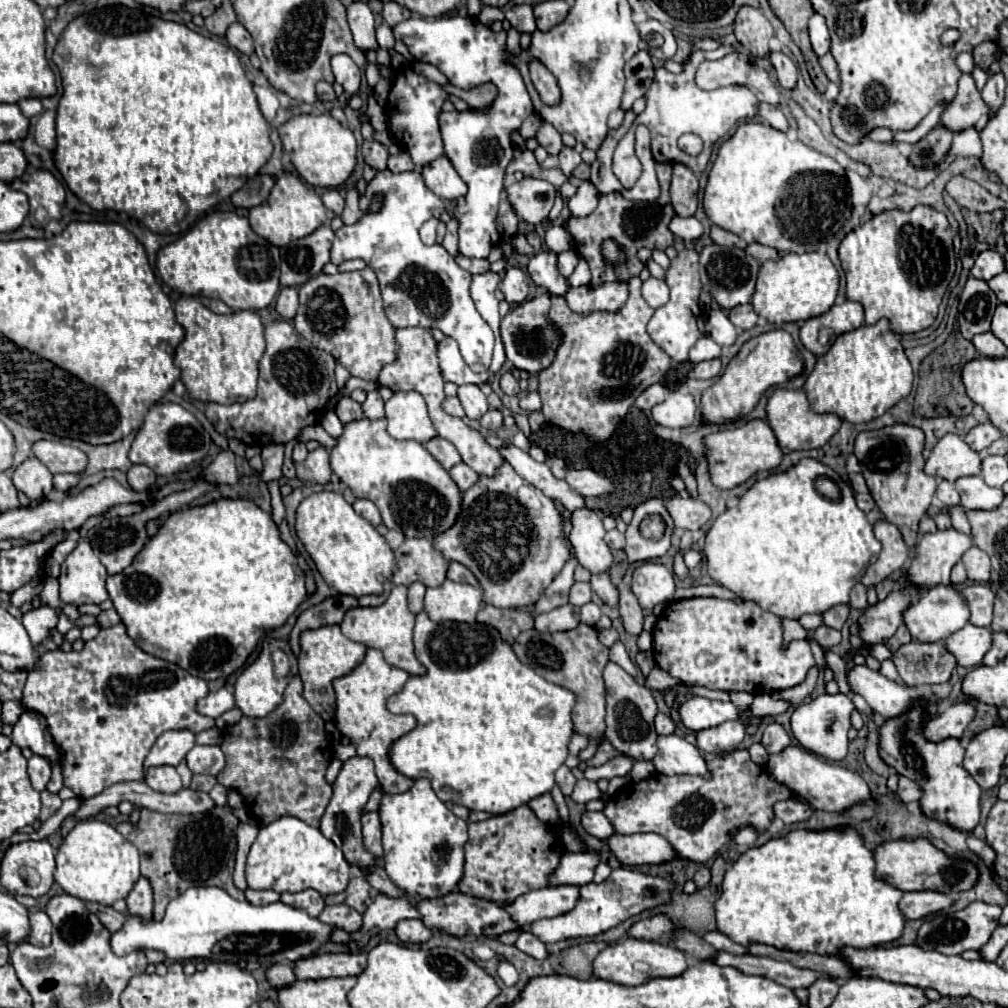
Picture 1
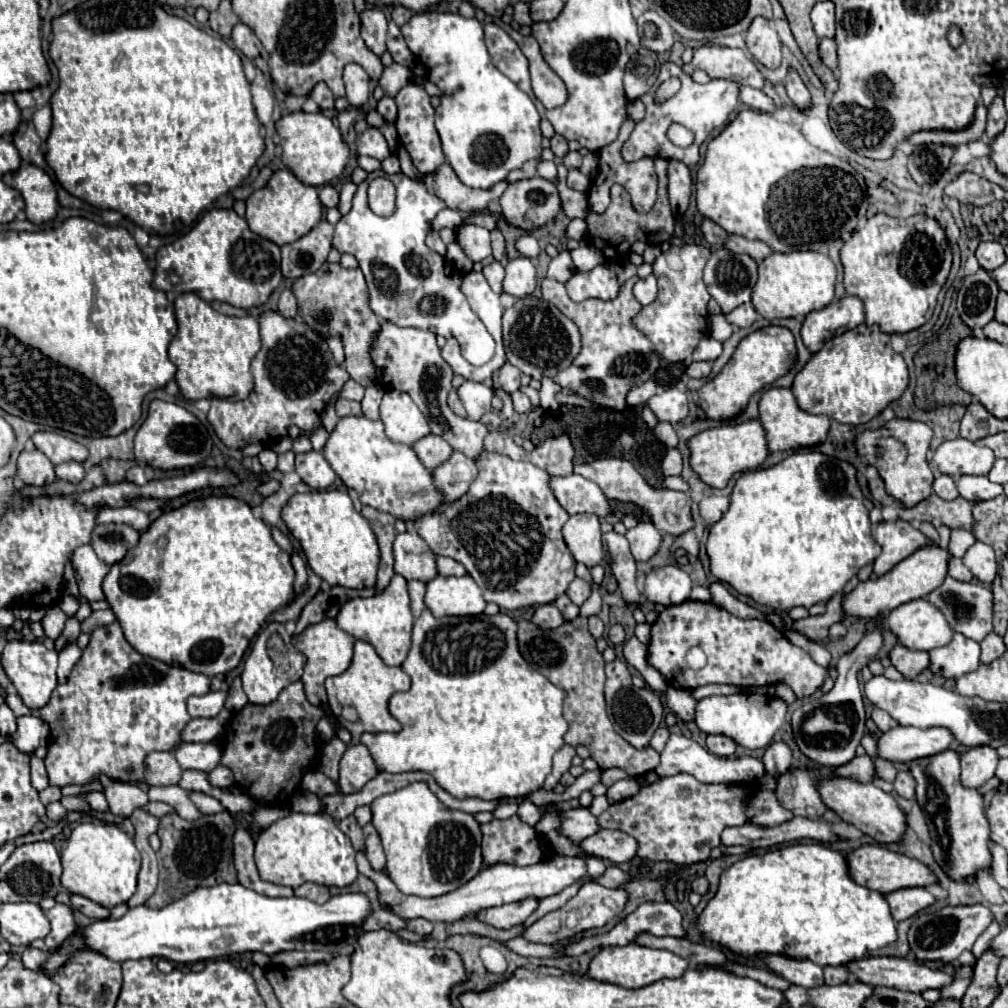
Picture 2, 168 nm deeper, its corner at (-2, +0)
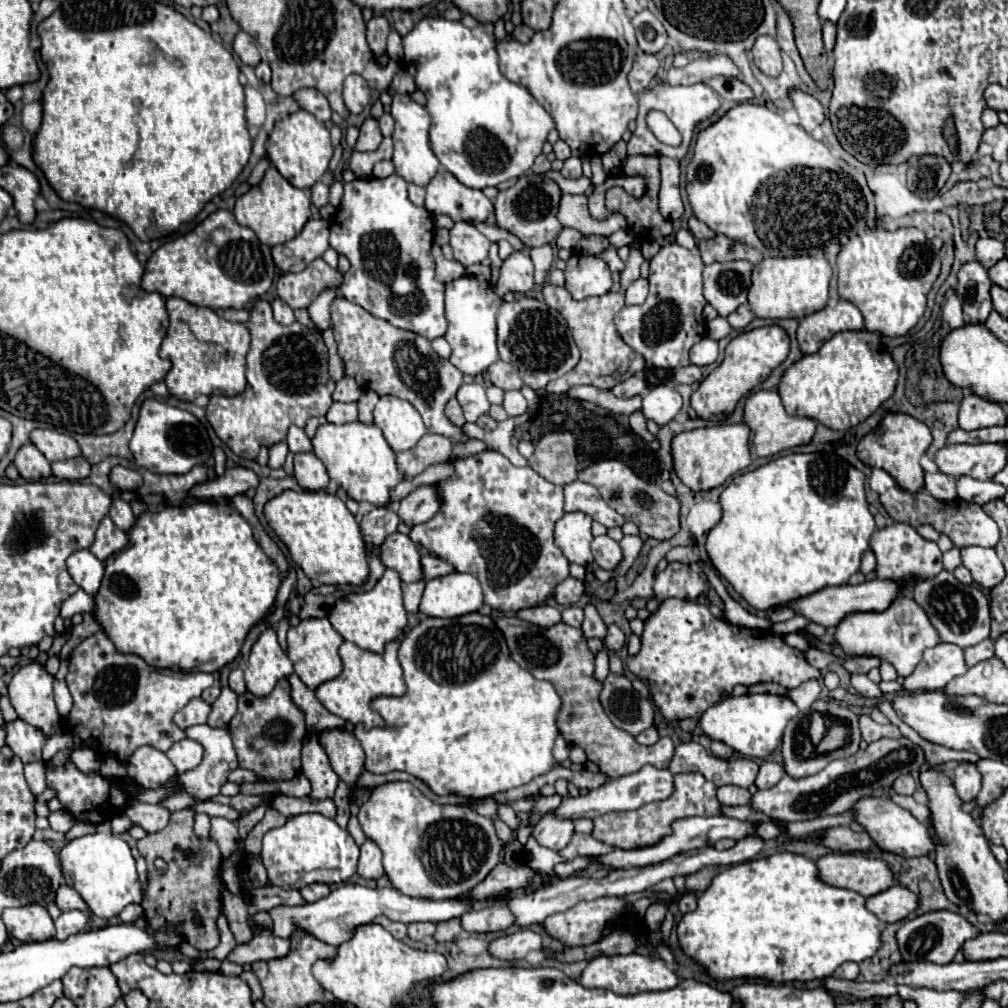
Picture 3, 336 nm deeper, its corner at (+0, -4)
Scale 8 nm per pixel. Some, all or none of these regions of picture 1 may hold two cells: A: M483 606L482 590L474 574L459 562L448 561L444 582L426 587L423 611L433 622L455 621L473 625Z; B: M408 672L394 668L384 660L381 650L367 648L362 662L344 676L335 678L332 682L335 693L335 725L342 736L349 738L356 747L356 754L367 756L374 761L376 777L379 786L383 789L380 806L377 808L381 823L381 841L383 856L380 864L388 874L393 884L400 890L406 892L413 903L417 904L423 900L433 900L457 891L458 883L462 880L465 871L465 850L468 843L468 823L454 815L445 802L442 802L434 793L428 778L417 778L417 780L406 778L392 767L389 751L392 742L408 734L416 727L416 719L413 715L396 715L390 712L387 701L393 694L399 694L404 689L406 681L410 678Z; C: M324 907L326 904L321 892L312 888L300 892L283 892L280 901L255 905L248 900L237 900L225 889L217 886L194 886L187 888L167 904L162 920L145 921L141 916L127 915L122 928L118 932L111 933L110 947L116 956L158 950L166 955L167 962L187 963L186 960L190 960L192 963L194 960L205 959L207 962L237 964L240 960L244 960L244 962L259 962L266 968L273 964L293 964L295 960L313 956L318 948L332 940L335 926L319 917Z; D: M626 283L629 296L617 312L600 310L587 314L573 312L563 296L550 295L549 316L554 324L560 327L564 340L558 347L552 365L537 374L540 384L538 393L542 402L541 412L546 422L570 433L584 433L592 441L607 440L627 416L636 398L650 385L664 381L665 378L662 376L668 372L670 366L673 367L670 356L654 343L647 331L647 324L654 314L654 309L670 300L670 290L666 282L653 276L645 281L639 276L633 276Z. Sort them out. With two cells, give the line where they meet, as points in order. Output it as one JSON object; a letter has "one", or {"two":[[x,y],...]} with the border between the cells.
{"A":{"two":[[446,579],[470,583],[478,587]]},"B":{"two":[[414,780],[404,791],[383,793]]},"C":{"two":[[280,901],[292,904],[295,907],[301,907],[310,915],[318,917]]},"D":{"two":[[643,281],[640,286],[641,297],[653,309]]}}

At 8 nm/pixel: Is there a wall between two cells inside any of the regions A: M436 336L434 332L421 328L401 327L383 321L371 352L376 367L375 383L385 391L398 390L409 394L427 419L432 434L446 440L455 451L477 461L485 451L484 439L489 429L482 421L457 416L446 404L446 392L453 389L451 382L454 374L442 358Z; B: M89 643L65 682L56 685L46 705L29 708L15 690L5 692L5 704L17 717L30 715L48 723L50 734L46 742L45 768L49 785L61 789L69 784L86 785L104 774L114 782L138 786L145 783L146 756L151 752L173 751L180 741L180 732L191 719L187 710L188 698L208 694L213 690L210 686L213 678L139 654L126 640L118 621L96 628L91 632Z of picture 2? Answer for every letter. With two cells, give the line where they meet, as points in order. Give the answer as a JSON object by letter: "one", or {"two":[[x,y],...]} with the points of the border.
{"A":"one","B":"one"}

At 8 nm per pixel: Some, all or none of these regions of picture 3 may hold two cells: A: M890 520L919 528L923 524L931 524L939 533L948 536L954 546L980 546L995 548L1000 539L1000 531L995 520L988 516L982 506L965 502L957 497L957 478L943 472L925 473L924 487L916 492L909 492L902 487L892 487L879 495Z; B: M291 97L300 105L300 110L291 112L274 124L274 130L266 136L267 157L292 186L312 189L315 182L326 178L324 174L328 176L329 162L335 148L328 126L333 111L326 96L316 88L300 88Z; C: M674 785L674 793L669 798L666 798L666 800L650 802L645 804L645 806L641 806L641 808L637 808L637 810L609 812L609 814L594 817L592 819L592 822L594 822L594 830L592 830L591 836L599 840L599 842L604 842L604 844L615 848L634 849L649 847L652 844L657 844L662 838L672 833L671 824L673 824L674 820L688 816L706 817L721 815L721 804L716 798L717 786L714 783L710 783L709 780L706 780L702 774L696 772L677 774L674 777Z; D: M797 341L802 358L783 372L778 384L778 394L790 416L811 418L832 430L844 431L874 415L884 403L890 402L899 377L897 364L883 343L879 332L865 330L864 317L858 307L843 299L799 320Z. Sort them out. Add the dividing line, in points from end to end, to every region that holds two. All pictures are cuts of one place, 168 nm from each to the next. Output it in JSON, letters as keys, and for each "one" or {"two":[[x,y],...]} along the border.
{"A":{"two":[[923,488],[937,499],[957,499]]},"B":{"two":[[300,109],[309,111],[320,121],[328,124]]},"C":"one","D":{"two":[[864,329],[838,331],[816,351],[803,355]]}}

